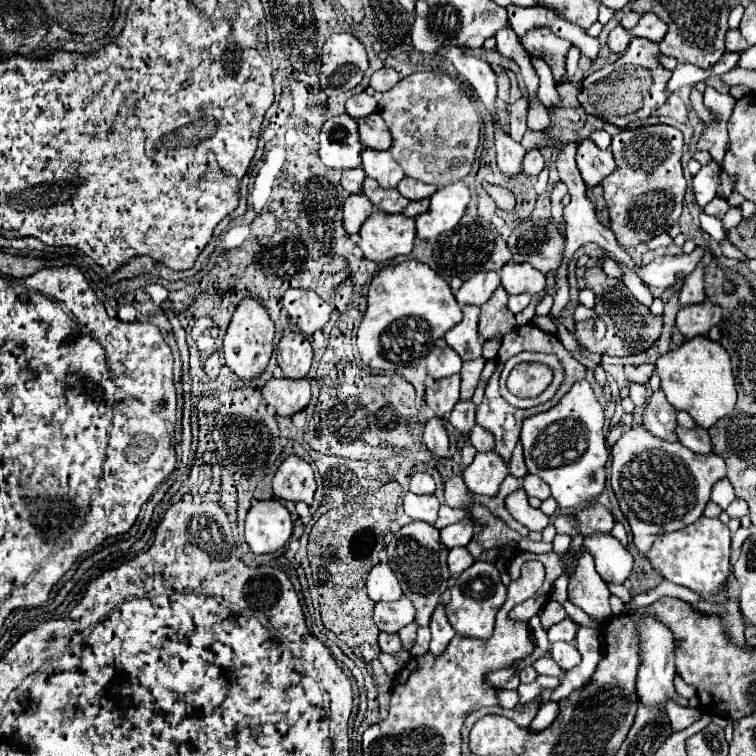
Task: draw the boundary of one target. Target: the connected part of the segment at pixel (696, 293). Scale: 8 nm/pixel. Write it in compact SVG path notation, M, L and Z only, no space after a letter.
M708 251L706 255L704 255L704 259L698 263L698 267L686 277L686 283L684 283L684 287L682 287L682 291L680 291L680 305L682 307L686 307L686 305L696 305L696 303L702 303L704 299L706 299L706 295L704 295L704 281L702 281L702 267L706 265L706 263L710 263L712 261L712 253Z

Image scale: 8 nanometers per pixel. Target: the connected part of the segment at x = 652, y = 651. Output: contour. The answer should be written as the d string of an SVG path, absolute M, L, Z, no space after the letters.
M646 617L642 619L640 623L640 657L642 657L642 665L640 665L640 671L638 671L638 681L636 681L636 687L638 687L638 695L640 695L640 701L646 705L646 707L658 707L658 709L664 709L664 703L668 699L672 699L674 703L682 705L682 707L690 707L690 701L680 697L674 689L674 639L672 639L672 633L668 631L668 627L664 627L662 623L656 623L656 619L652 617Z

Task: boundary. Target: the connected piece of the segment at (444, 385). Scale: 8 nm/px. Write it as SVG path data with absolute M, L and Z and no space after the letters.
M460 375L434 381L434 385L426 389L426 405L434 411L436 417L442 419L450 415L458 399L460 399Z

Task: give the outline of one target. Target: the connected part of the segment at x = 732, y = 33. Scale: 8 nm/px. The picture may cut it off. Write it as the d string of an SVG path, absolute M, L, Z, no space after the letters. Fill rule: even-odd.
M730 29L726 33L726 51L744 51L748 47L748 43L744 41L744 37L740 35L738 29Z

